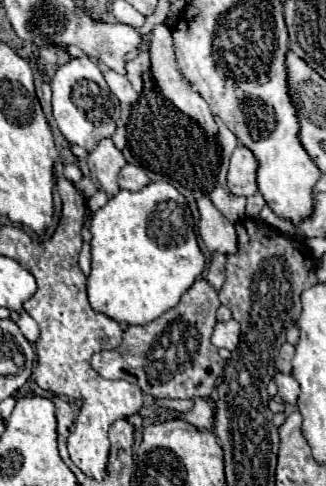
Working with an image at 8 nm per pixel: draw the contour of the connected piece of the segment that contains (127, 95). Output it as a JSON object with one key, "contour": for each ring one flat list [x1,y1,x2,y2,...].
{"contour":[[110,72,110,74,106,74,106,80,108,80,108,84,114,88,114,92,116,92,116,96,120,98,122,104,134,104,134,102,138,100,138,94,136,94,134,88,130,86,128,78,124,78,124,76,116,74,116,72]]}

